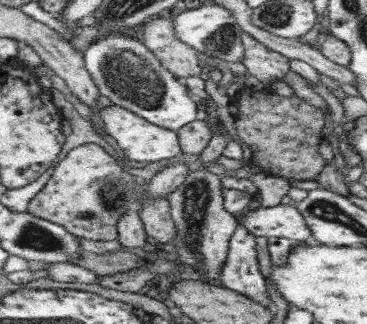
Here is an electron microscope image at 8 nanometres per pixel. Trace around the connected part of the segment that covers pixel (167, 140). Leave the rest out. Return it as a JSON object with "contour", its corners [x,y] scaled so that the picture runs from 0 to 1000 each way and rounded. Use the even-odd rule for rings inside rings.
{"contour":[[[313,321],[278,333],[278,346],[289,407],[316,432],[322,451],[354,494],[398,506],[439,500],[439,494],[477,488],[496,469],[488,407],[417,383],[395,370],[395,361],[362,349],[357,340],[327,333]]]}

